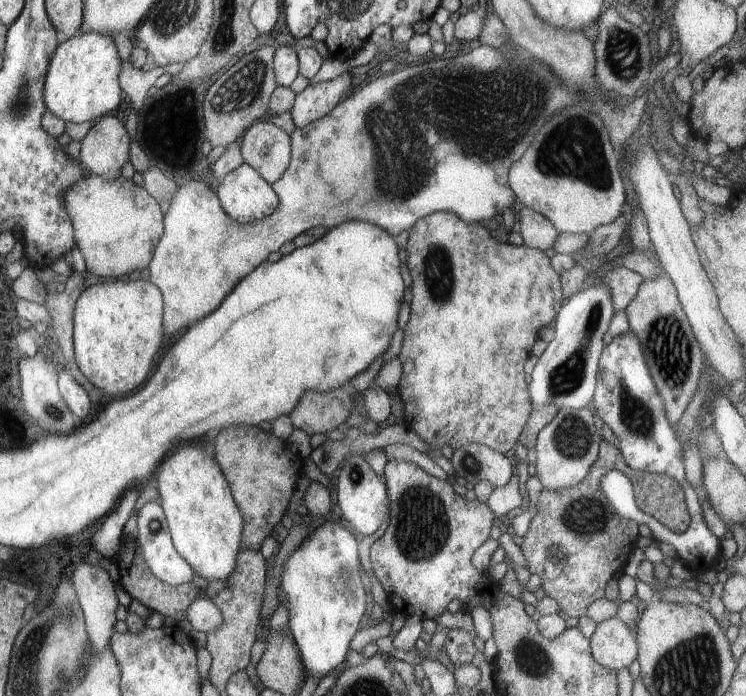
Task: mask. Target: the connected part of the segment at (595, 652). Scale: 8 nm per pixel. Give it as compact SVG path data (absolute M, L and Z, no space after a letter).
M611 617L596 623L590 636L590 653L597 664L616 671L636 660L636 639L626 624Z

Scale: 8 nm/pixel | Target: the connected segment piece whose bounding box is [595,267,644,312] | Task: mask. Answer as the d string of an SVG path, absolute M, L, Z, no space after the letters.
M614 267L607 270L597 283L605 283L610 290L610 300L615 311L624 310L624 308L633 300L639 285L644 278L636 272L627 270L623 267Z

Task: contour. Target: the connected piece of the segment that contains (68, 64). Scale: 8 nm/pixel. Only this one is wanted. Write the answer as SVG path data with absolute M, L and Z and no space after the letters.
M93 31L60 42L44 76L42 99L45 108L64 122L94 122L101 115L115 113L121 100L118 83L121 63L117 47L109 35Z

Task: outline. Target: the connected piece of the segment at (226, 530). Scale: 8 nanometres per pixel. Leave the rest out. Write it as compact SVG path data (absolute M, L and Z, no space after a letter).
M185 442L181 446L175 446L173 454L169 454L165 462L161 462L156 468L155 480L157 480L159 504L163 509L175 550L189 563L200 583L225 580L232 573L235 557L240 551L239 541L244 520L216 460L206 456L201 445Z

